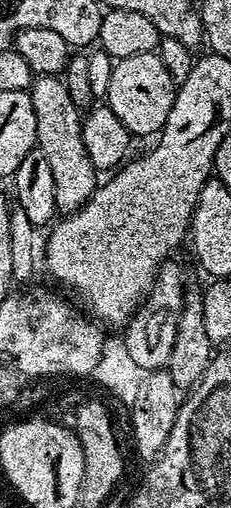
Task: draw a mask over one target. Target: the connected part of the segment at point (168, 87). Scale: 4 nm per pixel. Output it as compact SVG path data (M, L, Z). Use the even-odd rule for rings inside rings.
M156 52L143 55L122 57L111 71L111 87L107 103L115 115L119 115L119 123L127 127L134 138L149 137L160 134L167 123L167 115L171 115L171 107L177 90L173 77L163 67L160 56Z

